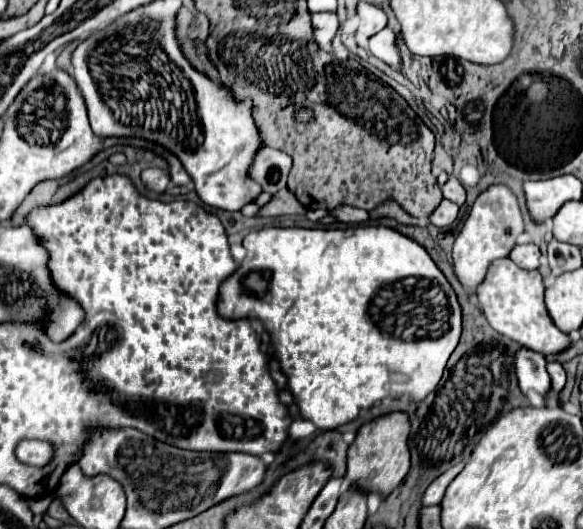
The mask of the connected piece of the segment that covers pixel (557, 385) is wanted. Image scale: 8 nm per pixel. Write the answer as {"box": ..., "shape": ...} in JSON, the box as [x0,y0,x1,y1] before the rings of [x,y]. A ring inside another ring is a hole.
{"box":[547,362,567,392],"shape":[[[549,362],[547,364],[547,372],[551,376],[551,388],[553,388],[553,392],[561,392],[563,386],[565,386],[565,378],[567,378],[563,366],[559,362]]]}

